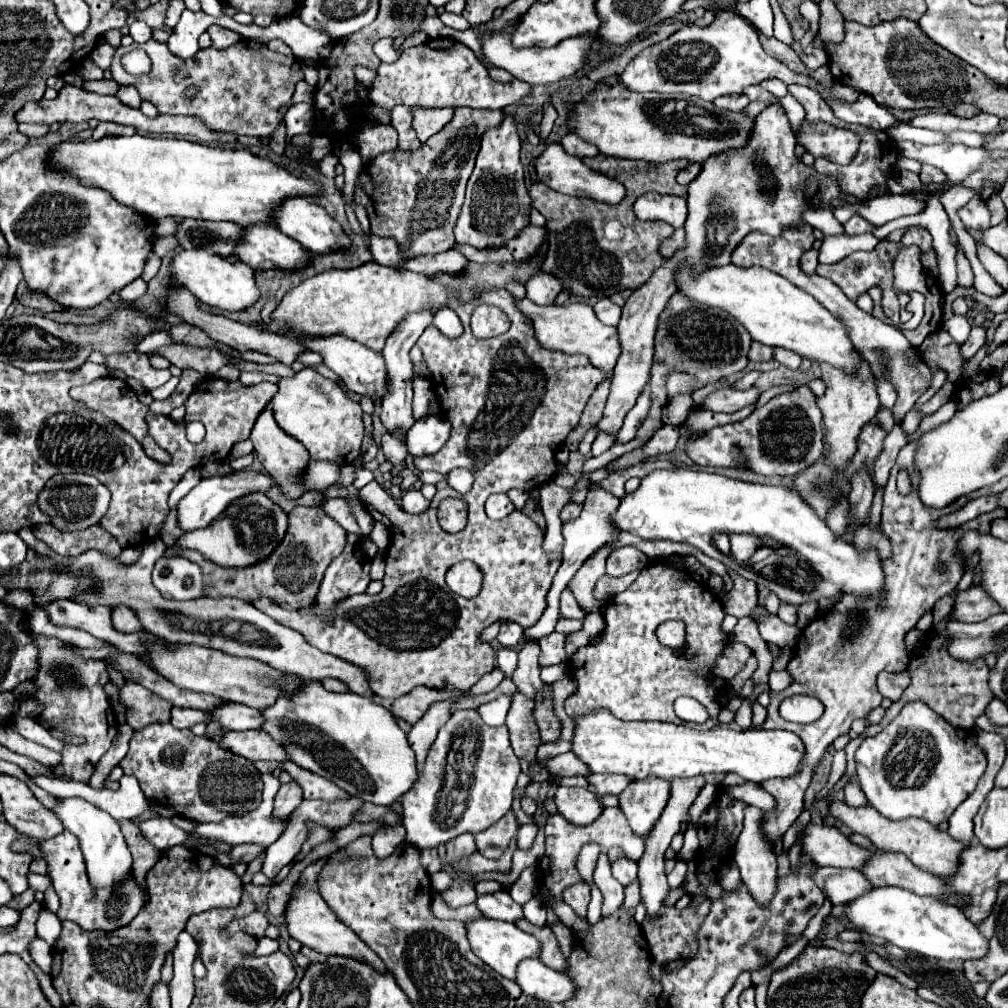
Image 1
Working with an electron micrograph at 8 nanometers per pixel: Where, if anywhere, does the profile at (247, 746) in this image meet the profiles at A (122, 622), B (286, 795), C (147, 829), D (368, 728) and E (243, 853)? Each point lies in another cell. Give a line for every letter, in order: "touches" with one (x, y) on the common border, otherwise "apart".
A: apart
B: apart
C: apart
D: touches (276, 741)
E: apart

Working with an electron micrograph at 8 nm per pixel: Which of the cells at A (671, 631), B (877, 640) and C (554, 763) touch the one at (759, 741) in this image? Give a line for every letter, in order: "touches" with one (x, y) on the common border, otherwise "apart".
A: apart
B: touches (801, 756)
C: touches (581, 761)

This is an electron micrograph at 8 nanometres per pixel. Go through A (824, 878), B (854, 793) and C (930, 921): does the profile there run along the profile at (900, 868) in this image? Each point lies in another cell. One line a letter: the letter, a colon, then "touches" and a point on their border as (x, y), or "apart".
A: touches (866, 877)
B: apart
C: touches (908, 890)

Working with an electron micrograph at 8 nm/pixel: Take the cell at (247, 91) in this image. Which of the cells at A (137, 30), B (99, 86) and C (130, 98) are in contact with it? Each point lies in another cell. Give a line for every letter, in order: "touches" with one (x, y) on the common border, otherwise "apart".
A: touches (144, 41)
B: touches (115, 81)
C: touches (136, 88)

